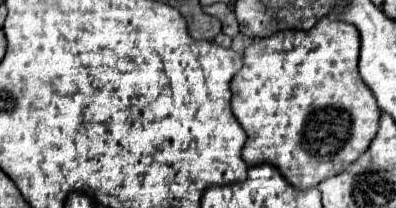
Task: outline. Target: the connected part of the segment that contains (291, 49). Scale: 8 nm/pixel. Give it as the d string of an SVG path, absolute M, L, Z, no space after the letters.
M322 18L320 22L316 22L314 28L310 28L308 32L300 32L300 30L284 30L278 34L272 34L270 38L256 38L246 50L244 50L244 66L240 68L240 72L232 78L230 82L230 90L232 90L232 112L236 116L236 120L240 122L240 126L244 128L244 132L248 134L248 140L242 148L242 158L248 166L256 166L256 164L272 164L280 170L280 174L286 178L286 182L290 182L290 186L300 188L300 190L308 190L318 186L322 180L340 174L342 170L346 170L346 166L350 166L354 160L358 160L366 148L370 146L372 138L378 132L378 122L380 122L380 108L376 106L372 92L368 90L368 86L364 84L364 80L358 74L358 56L360 56L360 36L356 26L346 24L342 20L330 20L330 18Z

